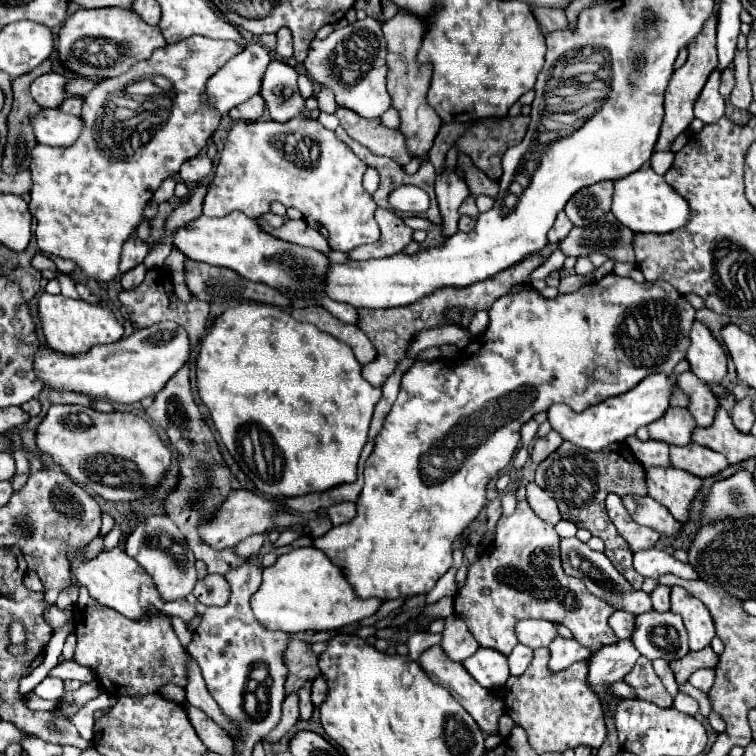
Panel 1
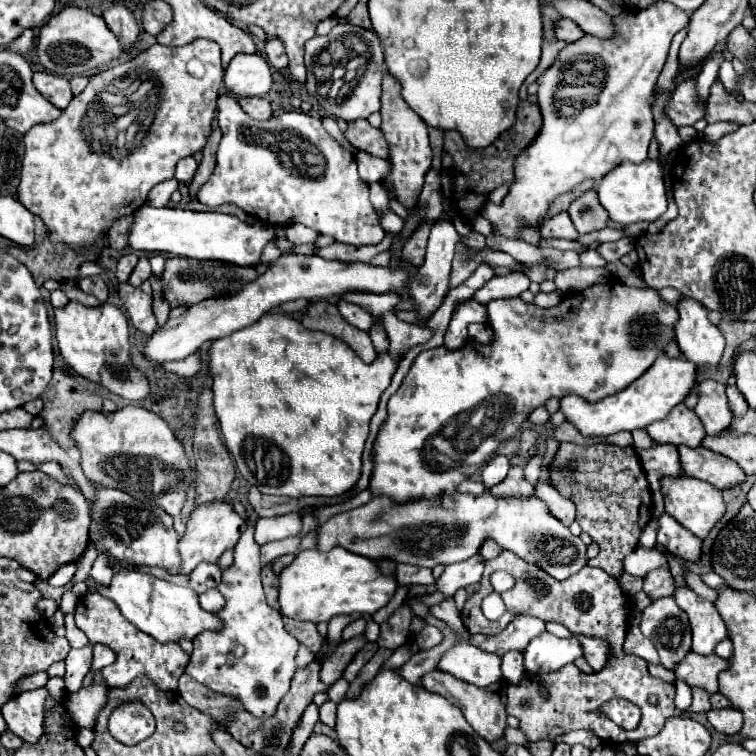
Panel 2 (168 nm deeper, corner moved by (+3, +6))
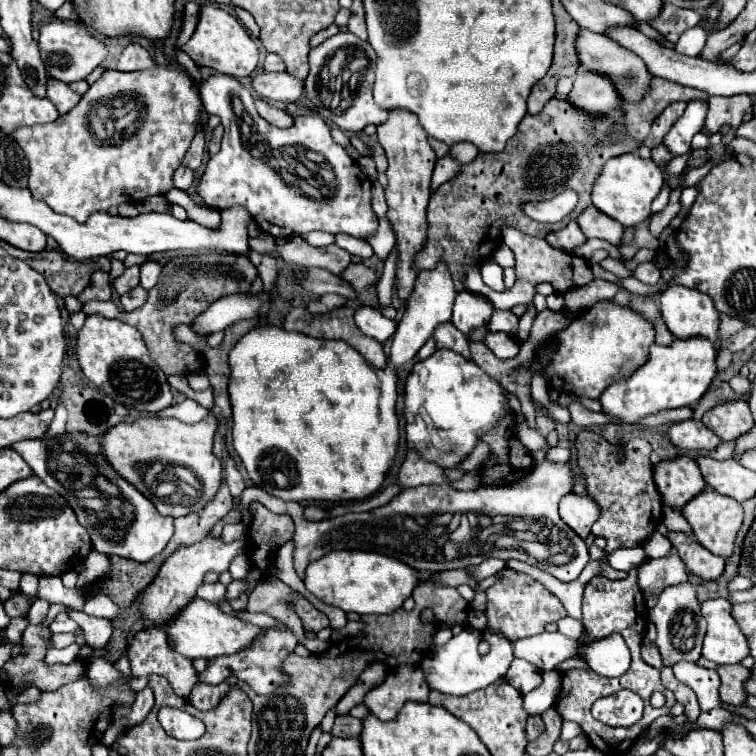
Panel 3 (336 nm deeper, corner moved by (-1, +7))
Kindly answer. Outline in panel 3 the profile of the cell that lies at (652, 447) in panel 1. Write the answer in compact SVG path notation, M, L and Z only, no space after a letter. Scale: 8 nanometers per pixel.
M686 455L656 463L654 481L662 495L662 503L672 509L684 507L694 493L700 493L700 489L706 485L696 461Z

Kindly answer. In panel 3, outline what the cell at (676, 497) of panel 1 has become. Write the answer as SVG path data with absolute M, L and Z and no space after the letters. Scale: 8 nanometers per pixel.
M704 487L696 497L692 497L692 501L688 501L688 505L684 505L682 509L684 519L690 523L694 537L700 545L704 545L708 551L720 555L720 557L728 557L732 553L734 547L734 537L742 525L742 505L738 501L734 501L732 497L720 495L716 491L712 491L710 487Z

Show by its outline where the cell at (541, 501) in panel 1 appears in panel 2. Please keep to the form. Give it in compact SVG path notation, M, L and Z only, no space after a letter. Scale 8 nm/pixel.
M538 482L536 484L536 494L548 504L548 508L552 510L552 514L564 524L570 526L576 520L576 506L572 500L564 498L556 488L552 488L550 484Z

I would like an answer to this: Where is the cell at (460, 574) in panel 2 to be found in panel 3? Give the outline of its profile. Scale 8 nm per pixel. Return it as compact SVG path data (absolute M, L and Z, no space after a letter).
M486 559L486 561L478 563L478 565L468 565L468 567L464 567L464 569L470 571L474 579L482 581L482 579L492 577L494 573L498 573L502 567L506 567L506 563L504 563L502 559Z

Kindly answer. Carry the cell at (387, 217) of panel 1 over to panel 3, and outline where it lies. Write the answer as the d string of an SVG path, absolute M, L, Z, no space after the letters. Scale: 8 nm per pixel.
M280 237L276 241L280 257L302 267L320 267L340 275L350 265L350 253L336 245L312 247L302 237Z

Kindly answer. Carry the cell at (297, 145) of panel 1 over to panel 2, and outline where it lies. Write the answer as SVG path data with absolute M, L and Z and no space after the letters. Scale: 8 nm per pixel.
M220 94L216 102L222 140L218 146L218 160L214 172L196 192L196 198L202 204L220 206L230 202L240 206L248 216L262 220L262 224L290 226L300 222L320 234L336 238L336 242L342 244L368 246L382 242L384 230L380 228L378 214L368 200L368 184L360 180L354 156L330 138L320 118L304 114L300 110L290 110L282 116L274 116L270 124L264 124L260 120L248 118L248 114L244 114L232 94Z

